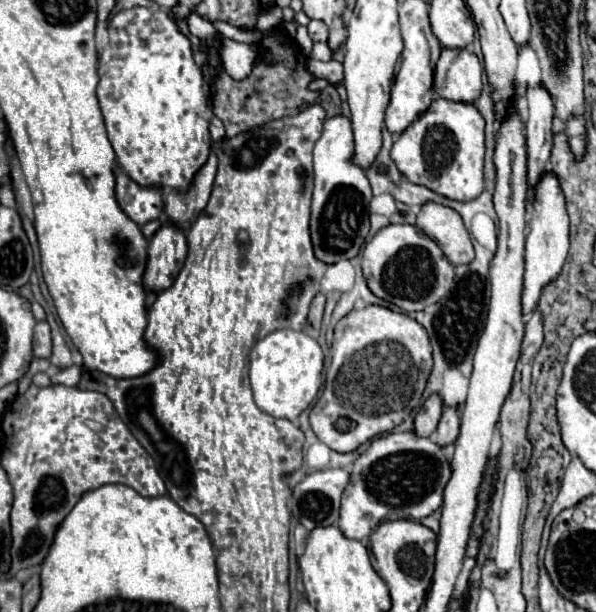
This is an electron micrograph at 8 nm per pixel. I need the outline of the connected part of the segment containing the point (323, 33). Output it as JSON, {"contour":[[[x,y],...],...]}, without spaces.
{"contour":[[[311,20],[307,24],[307,30],[309,30],[309,36],[311,36],[313,42],[327,42],[329,32],[327,32],[327,26],[321,20]]]}

